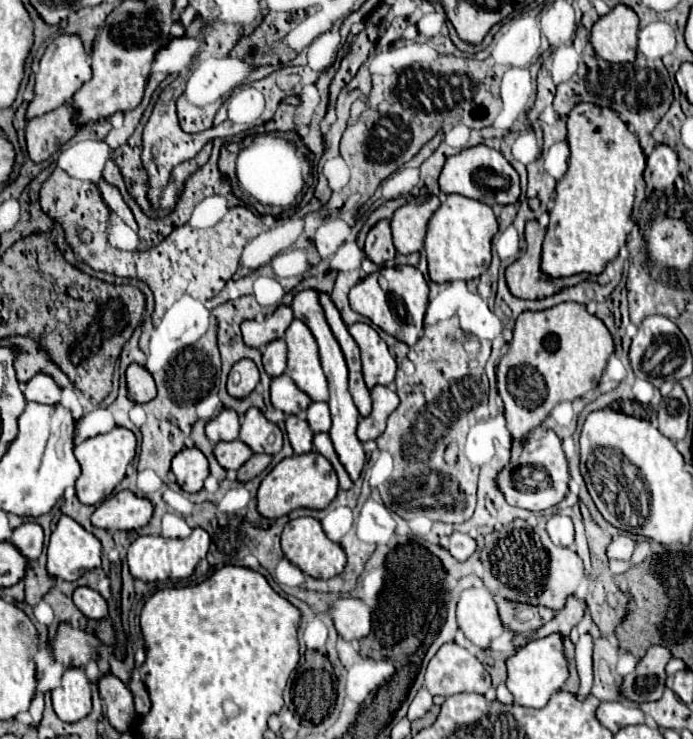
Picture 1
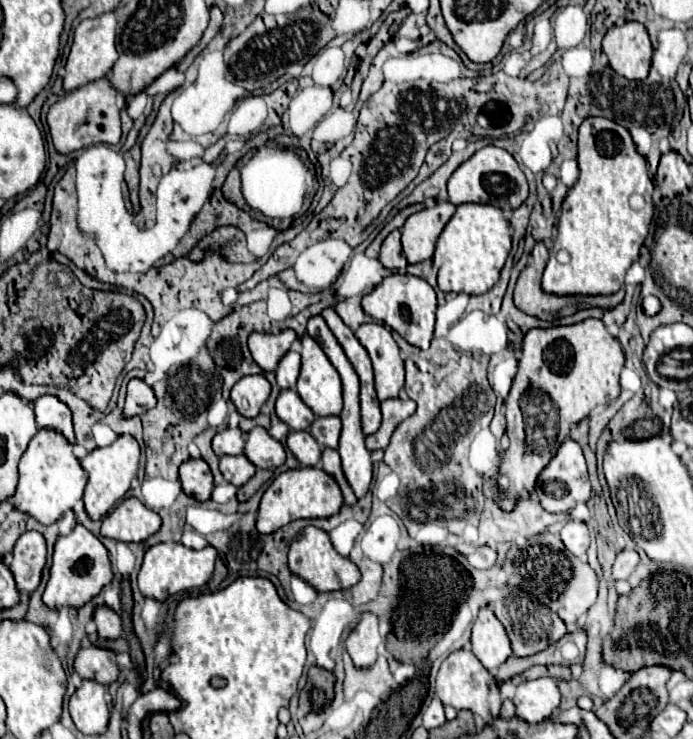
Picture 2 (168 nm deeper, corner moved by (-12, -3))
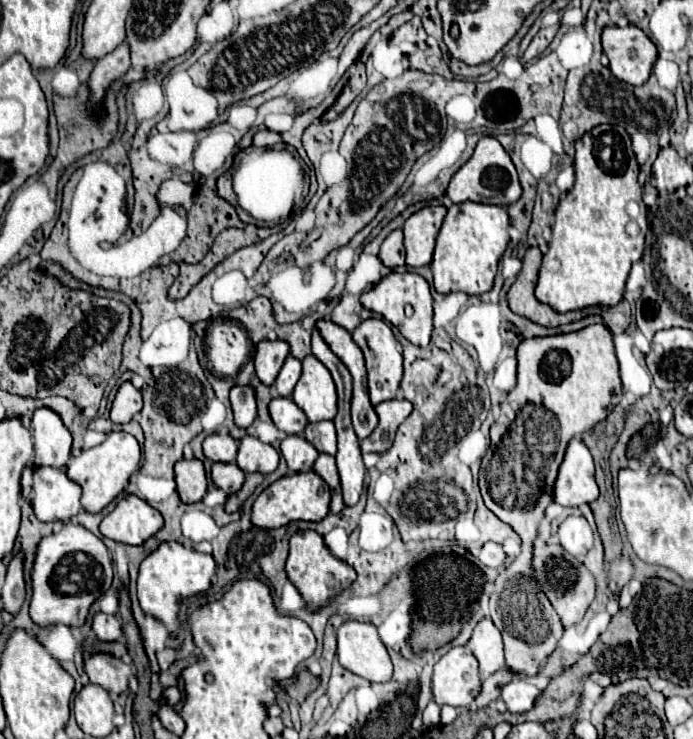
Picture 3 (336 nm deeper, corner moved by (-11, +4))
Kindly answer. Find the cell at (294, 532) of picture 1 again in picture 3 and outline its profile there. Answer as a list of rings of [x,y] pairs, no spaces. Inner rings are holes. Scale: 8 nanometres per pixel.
[[[299,530],[289,540],[289,558],[287,558],[287,576],[297,586],[301,596],[307,602],[309,610],[317,610],[335,594],[345,590],[357,578],[357,572],[343,560],[335,558],[323,542],[323,536],[315,530]]]

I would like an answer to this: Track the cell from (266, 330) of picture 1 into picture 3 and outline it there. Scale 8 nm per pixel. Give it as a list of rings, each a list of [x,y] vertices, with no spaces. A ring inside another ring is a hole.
[[[261,340],[255,352],[255,372],[263,384],[273,384],[277,372],[281,370],[289,346],[283,340]]]

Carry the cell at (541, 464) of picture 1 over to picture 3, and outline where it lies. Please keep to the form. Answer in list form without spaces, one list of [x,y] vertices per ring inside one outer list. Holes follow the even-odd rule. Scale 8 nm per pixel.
[[[571,440],[565,458],[559,466],[553,486],[553,500],[561,506],[591,504],[599,496],[595,484],[595,466],[587,446],[581,440]]]

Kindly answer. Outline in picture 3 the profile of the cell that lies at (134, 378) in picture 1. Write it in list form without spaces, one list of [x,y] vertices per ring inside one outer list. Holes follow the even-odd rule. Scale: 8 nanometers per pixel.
[[[123,382],[111,406],[111,420],[117,424],[125,424],[141,412],[141,406],[143,406],[141,390],[135,388],[131,382]]]

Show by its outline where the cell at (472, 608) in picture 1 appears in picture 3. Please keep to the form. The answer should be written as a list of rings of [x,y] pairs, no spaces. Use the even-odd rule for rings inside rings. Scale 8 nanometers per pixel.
[[[483,618],[475,626],[473,636],[469,640],[469,646],[471,646],[473,654],[475,654],[475,658],[479,660],[479,672],[481,672],[481,678],[483,680],[487,676],[491,676],[493,672],[505,668],[501,632],[491,622],[491,618]]]

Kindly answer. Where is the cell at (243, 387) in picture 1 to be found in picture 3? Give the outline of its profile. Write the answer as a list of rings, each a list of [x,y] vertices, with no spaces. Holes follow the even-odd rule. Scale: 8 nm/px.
[[[239,386],[231,388],[231,408],[235,414],[235,424],[239,428],[249,428],[257,416],[257,402],[255,402],[255,388],[253,386]]]

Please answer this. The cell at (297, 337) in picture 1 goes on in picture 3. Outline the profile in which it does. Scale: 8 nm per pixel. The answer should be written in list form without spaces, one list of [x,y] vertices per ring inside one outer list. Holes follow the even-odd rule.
[[[313,354],[303,358],[303,374],[295,386],[293,400],[307,414],[309,422],[333,420],[337,414],[335,382]]]

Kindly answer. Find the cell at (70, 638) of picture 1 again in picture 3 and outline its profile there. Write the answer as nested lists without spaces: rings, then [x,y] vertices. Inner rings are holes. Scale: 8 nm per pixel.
[[[85,654],[83,668],[93,684],[103,686],[111,694],[121,694],[127,690],[131,666],[121,658],[111,654]]]

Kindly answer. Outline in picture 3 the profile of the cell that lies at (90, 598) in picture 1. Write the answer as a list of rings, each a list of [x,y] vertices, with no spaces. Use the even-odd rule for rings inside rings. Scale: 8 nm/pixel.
[[[97,612],[93,616],[93,632],[97,634],[99,640],[121,640],[123,638],[123,630],[121,630],[121,624],[117,620],[117,616],[113,614],[103,614],[103,612]]]

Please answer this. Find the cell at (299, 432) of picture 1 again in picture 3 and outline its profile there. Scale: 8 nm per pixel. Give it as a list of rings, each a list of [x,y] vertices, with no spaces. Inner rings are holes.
[[[289,434],[281,440],[281,454],[287,460],[289,472],[307,472],[313,468],[319,452],[301,434]]]

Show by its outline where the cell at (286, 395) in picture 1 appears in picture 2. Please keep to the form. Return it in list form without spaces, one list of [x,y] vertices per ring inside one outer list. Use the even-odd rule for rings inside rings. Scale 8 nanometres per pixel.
[[[292,389],[280,391],[276,399],[276,415],[290,427],[290,431],[306,431],[314,421],[314,413],[304,405],[300,395]]]

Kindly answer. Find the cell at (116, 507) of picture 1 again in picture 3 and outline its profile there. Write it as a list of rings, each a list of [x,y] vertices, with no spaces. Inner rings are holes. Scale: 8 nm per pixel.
[[[127,494],[123,496],[115,510],[107,514],[99,526],[105,538],[123,544],[143,544],[163,526],[163,516],[151,508],[145,500]]]

